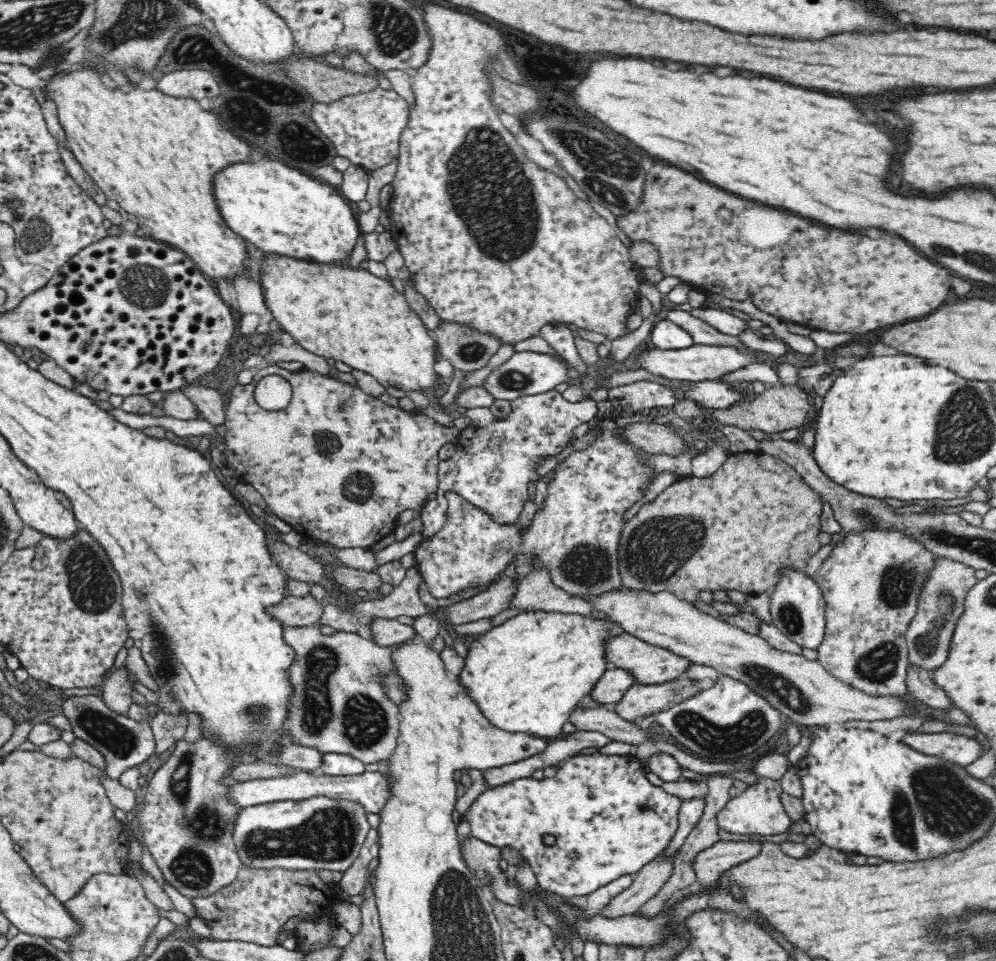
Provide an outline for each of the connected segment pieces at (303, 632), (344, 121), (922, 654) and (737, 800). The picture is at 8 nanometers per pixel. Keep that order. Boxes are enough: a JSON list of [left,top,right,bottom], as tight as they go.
[[283,625,400,764],[312,87,410,172],[905,557,978,673],[716,777,791,836]]

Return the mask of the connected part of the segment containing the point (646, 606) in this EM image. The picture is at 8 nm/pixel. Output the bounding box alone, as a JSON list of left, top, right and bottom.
[587,589,911,730]

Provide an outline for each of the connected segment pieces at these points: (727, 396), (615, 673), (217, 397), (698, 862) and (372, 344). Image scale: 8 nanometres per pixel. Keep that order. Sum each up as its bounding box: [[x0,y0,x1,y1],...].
[[681,380,742,409],[591,667,637,707],[181,384,226,427],[692,841,760,891],[262,253,440,394]]

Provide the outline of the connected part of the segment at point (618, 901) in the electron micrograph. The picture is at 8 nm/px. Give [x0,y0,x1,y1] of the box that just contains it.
[598,858,672,920]

